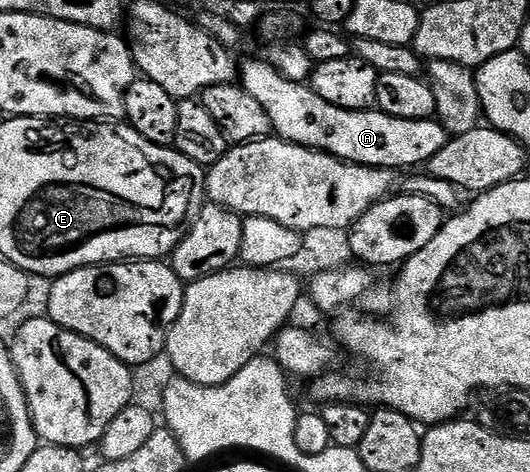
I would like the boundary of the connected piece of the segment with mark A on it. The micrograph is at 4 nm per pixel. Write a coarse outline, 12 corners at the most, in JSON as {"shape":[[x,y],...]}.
{"shape":[[265,59],[240,84],[281,140],[401,171],[448,140],[436,119],[336,107]]}

